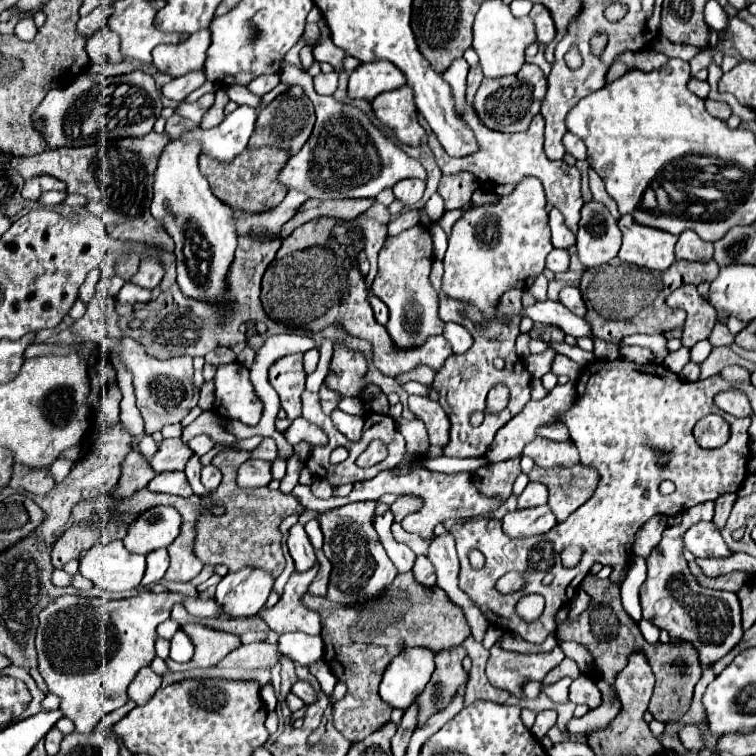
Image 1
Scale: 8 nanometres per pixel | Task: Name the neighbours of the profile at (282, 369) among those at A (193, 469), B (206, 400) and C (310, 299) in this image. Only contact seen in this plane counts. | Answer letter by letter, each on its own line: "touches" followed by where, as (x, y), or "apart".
A: apart
B: apart
C: apart

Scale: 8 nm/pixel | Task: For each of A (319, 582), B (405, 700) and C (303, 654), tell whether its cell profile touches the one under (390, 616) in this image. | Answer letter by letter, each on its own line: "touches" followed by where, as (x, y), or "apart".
A: touches (316, 595)
B: touches (390, 663)
C: touches (323, 646)

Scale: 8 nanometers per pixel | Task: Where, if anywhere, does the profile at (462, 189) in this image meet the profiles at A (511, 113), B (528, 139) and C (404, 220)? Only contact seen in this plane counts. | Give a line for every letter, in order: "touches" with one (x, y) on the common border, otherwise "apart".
A: apart
B: touches (468, 172)
C: apart

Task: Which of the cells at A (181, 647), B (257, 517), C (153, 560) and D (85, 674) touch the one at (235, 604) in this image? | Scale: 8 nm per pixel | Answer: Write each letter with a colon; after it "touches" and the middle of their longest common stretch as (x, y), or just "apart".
A: apart
B: touches (254, 568)
C: apart
D: touches (218, 606)

